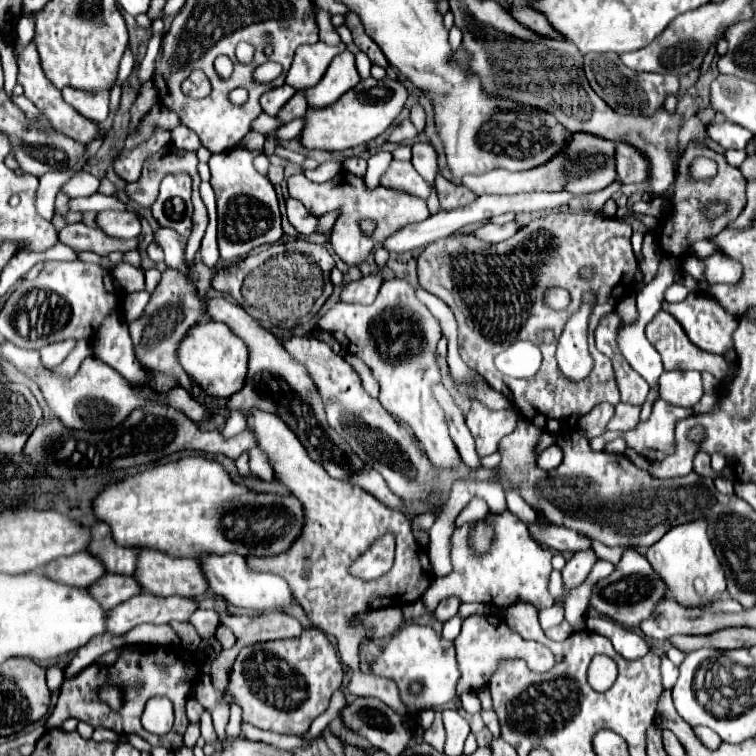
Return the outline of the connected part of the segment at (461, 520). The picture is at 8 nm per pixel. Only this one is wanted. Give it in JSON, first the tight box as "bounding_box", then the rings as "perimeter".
{"bounding_box":[454,498,488,528],"perimeter":[[[474,498],[460,514],[458,514],[458,518],[454,520],[454,528],[458,528],[458,526],[462,526],[462,524],[466,524],[466,522],[470,522],[472,518],[474,520],[478,520],[478,518],[482,518],[484,514],[488,512],[488,506],[486,506],[486,502],[484,500],[480,500],[480,498]]]}

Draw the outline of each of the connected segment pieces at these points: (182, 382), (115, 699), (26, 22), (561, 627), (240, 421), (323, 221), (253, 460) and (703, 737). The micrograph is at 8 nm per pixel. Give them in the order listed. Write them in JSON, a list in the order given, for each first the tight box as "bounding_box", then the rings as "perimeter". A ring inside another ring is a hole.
[{"bounding_box":[128,268,204,392],"perimeter":[[[166,268],[166,272],[162,274],[162,280],[160,280],[158,288],[152,292],[150,302],[146,304],[142,316],[128,322],[130,336],[134,342],[134,354],[136,354],[136,360],[140,362],[140,366],[148,372],[162,372],[162,374],[174,376],[180,388],[184,388],[186,392],[192,392],[190,380],[176,360],[176,350],[178,350],[178,344],[184,338],[184,334],[190,330],[190,326],[194,326],[198,322],[202,312],[204,312],[204,306],[196,292],[194,282],[192,282],[192,272],[188,270],[188,274],[184,274],[180,270],[176,272],[174,268]]]},{"bounding_box":[100,686,122,710],"perimeter":[[[104,686],[104,688],[100,690],[100,698],[102,698],[110,708],[114,708],[114,710],[118,710],[120,704],[122,704],[120,690],[118,690],[118,688],[112,688],[112,686]]]},{"bounding_box":[16,14,34,48],"perimeter":[[[24,14],[24,16],[18,20],[16,34],[18,34],[18,44],[20,44],[20,48],[26,48],[26,44],[28,44],[28,42],[32,40],[32,36],[34,36],[32,14]]]},{"bounding_box":[546,620,572,642],"perimeter":[[[562,620],[558,626],[554,626],[554,628],[550,628],[550,630],[546,632],[546,636],[548,636],[550,640],[554,640],[554,642],[562,642],[562,640],[566,640],[570,634],[572,634],[572,628],[570,628],[570,624],[568,624],[566,620]]]},{"bounding_box":[222,410,246,438],"perimeter":[[[232,410],[232,416],[230,416],[230,420],[226,422],[222,434],[224,434],[226,438],[230,438],[230,436],[238,434],[242,428],[246,428],[246,416],[244,416],[242,412],[238,412],[238,410]]]},{"bounding_box":[316,212,336,234],"perimeter":[[[330,212],[330,214],[324,214],[324,216],[320,216],[318,218],[318,226],[316,226],[316,230],[318,230],[318,234],[330,234],[330,230],[332,230],[332,224],[334,224],[334,220],[336,220],[336,214],[334,212]]]},{"bounding_box":[248,448,274,482],"perimeter":[[[252,448],[252,450],[248,452],[248,458],[250,458],[250,470],[252,470],[254,474],[258,474],[258,476],[260,476],[262,480],[266,480],[266,482],[270,482],[270,480],[274,478],[272,468],[270,468],[270,464],[268,464],[268,458],[266,458],[266,454],[264,454],[262,450]]]},{"bounding_box":[694,728,722,750],"perimeter":[[[694,728],[694,732],[696,732],[696,736],[700,738],[700,742],[706,746],[706,748],[710,748],[710,750],[716,750],[720,744],[722,744],[722,740],[716,736],[716,732],[714,730],[710,730],[710,728]]]}]

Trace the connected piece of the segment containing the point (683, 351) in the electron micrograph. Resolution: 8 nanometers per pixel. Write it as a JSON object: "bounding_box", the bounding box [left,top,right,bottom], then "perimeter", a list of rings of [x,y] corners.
{"bounding_box":[646,310,728,380],"perimeter":[[[660,310],[646,326],[646,336],[650,340],[650,344],[658,350],[658,354],[662,356],[662,364],[664,370],[698,370],[698,372],[710,372],[716,380],[725,378],[728,371],[728,363],[724,356],[716,354],[708,354],[704,350],[700,350],[698,346],[694,346],[686,332],[682,330],[682,326],[678,324],[678,320],[674,320],[674,316],[670,316],[668,312]]]}

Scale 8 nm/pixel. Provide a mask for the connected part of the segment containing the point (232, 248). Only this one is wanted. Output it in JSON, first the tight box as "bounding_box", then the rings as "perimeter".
{"bounding_box":[210,148,282,260],"perimeter":[[[232,148],[220,154],[212,154],[210,160],[210,184],[216,192],[216,206],[218,206],[218,248],[222,260],[238,260],[246,256],[250,250],[262,244],[274,244],[280,240],[282,226],[280,226],[280,210],[276,200],[276,190],[272,182],[258,174],[252,160],[256,158],[250,150]]]}

